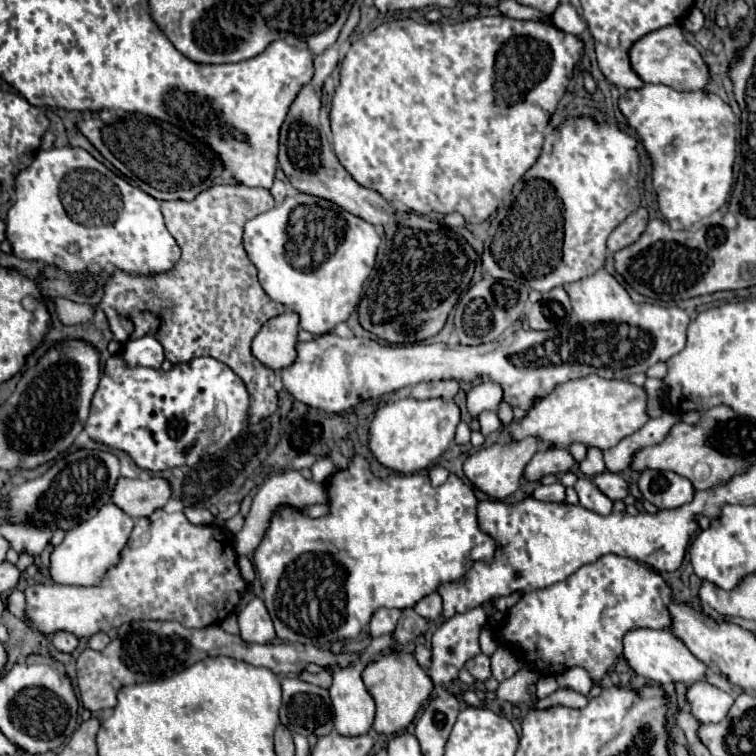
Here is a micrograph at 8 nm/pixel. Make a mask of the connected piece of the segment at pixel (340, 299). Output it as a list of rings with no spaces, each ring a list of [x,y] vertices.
[[[294,193],[282,205],[246,221],[244,249],[258,269],[262,289],[288,311],[300,315],[300,327],[324,335],[356,309],[380,245],[374,225],[340,209],[332,201]]]

